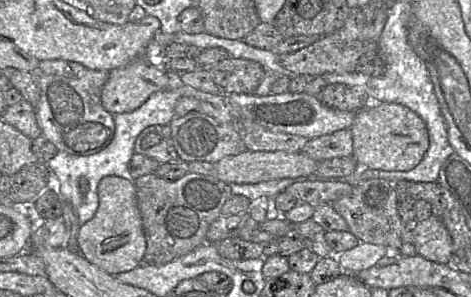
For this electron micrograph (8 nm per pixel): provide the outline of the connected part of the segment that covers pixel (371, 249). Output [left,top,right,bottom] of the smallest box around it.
[337,242,387,273]

